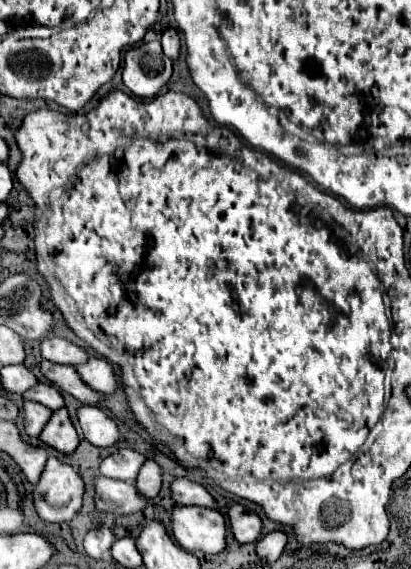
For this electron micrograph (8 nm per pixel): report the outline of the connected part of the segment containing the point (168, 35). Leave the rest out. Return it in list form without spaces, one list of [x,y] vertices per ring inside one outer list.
[[[171,27],[165,29],[165,31],[163,31],[163,37],[161,37],[161,45],[163,45],[165,55],[171,57],[171,59],[175,59],[175,57],[179,55],[179,45],[181,45],[179,33],[177,33],[175,29],[171,29]]]

